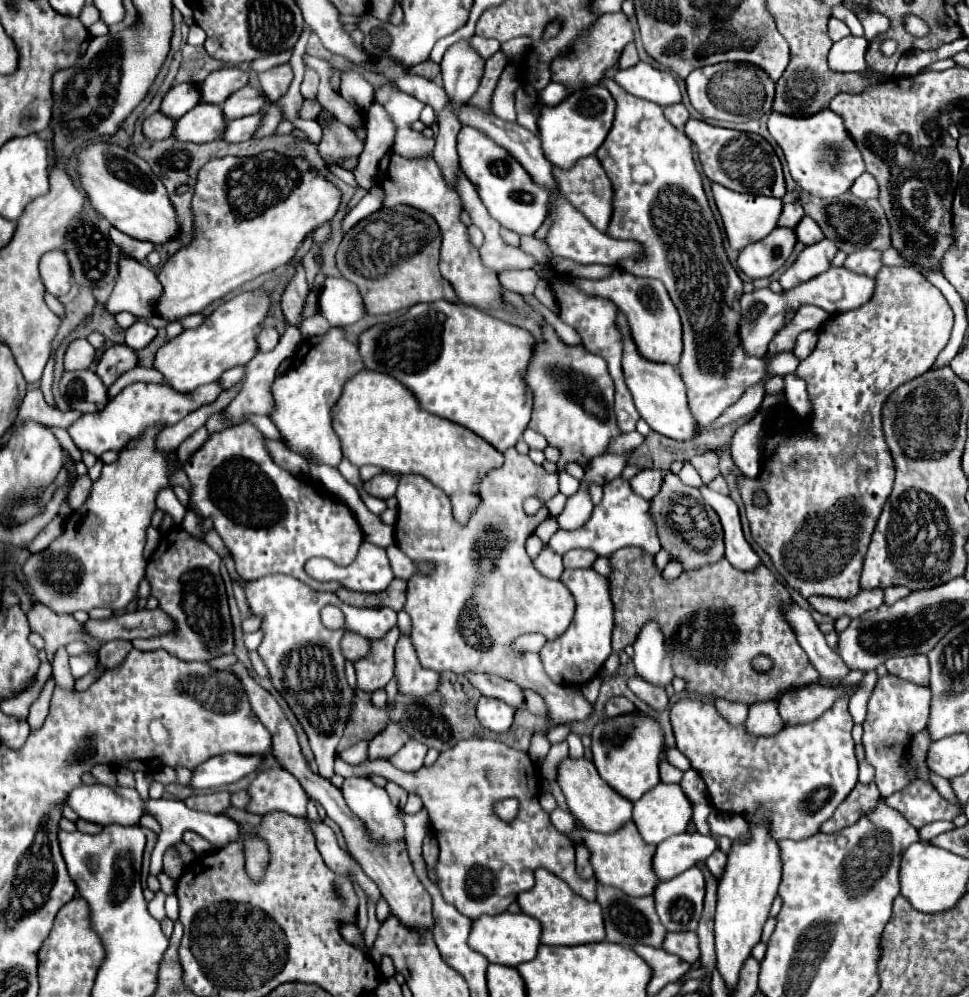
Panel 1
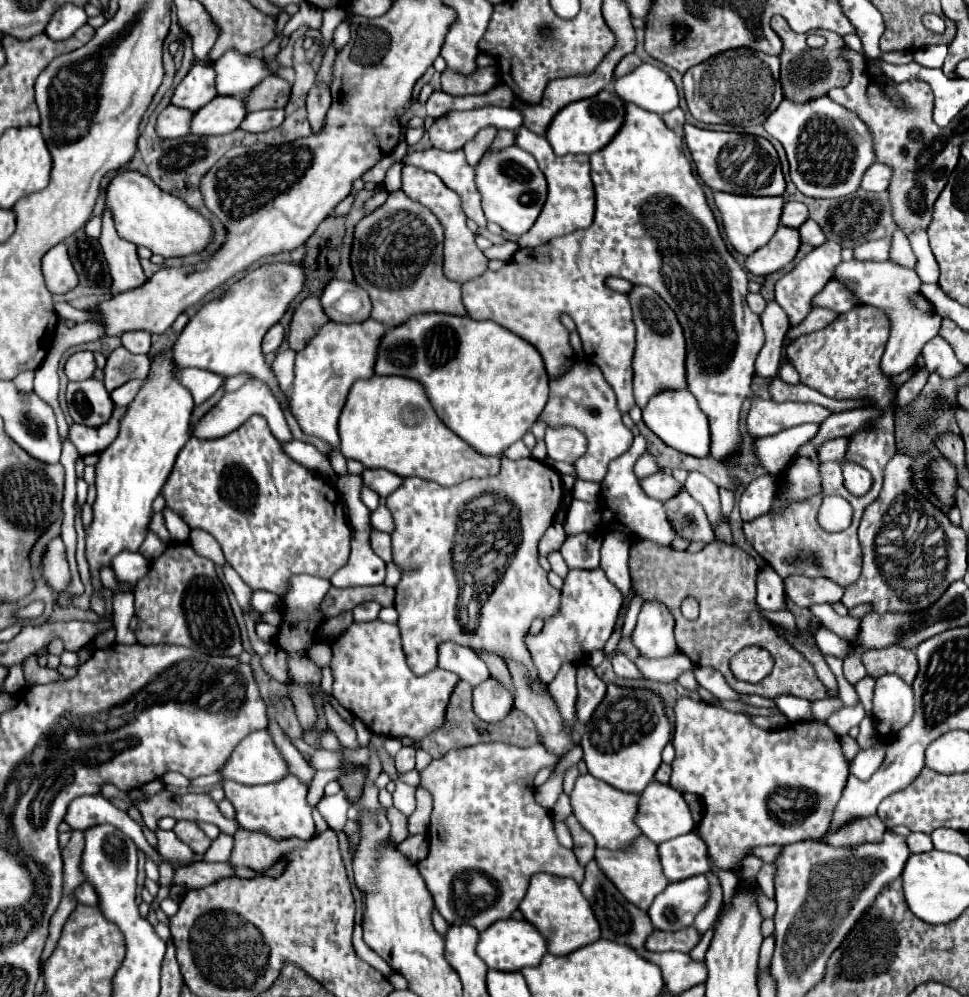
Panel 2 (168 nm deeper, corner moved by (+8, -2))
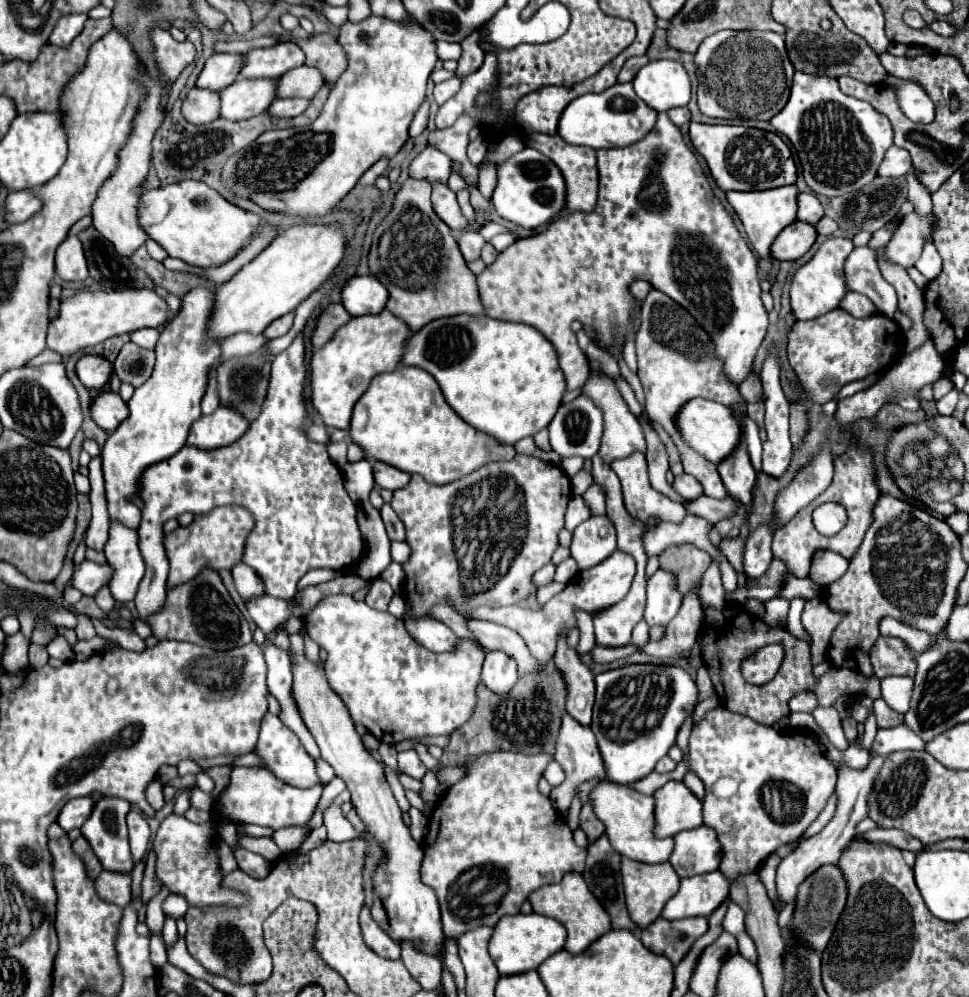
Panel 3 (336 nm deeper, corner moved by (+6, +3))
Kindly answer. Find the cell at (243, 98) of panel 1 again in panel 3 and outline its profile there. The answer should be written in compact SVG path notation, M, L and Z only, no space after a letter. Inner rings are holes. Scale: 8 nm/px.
M295 67L279 77L277 81L277 97L307 97L311 99L323 87L323 77L313 67Z

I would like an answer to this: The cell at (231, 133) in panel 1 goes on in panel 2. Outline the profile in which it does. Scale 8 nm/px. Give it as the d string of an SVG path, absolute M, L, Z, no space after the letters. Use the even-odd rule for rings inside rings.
M259 110L249 112L249 116L241 122L241 130L245 132L267 132L277 128L285 120L285 110Z

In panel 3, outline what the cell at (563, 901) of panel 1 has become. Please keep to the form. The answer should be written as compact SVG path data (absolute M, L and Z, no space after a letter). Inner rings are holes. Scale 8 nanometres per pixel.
M571 873L565 875L561 883L557 885L547 885L529 895L529 903L533 905L533 911L551 919L557 919L565 929L567 929L567 941L565 941L565 951L569 953L583 953L595 939L605 935L611 929L611 919L607 911L599 905L599 901L591 895L587 889L581 873Z

